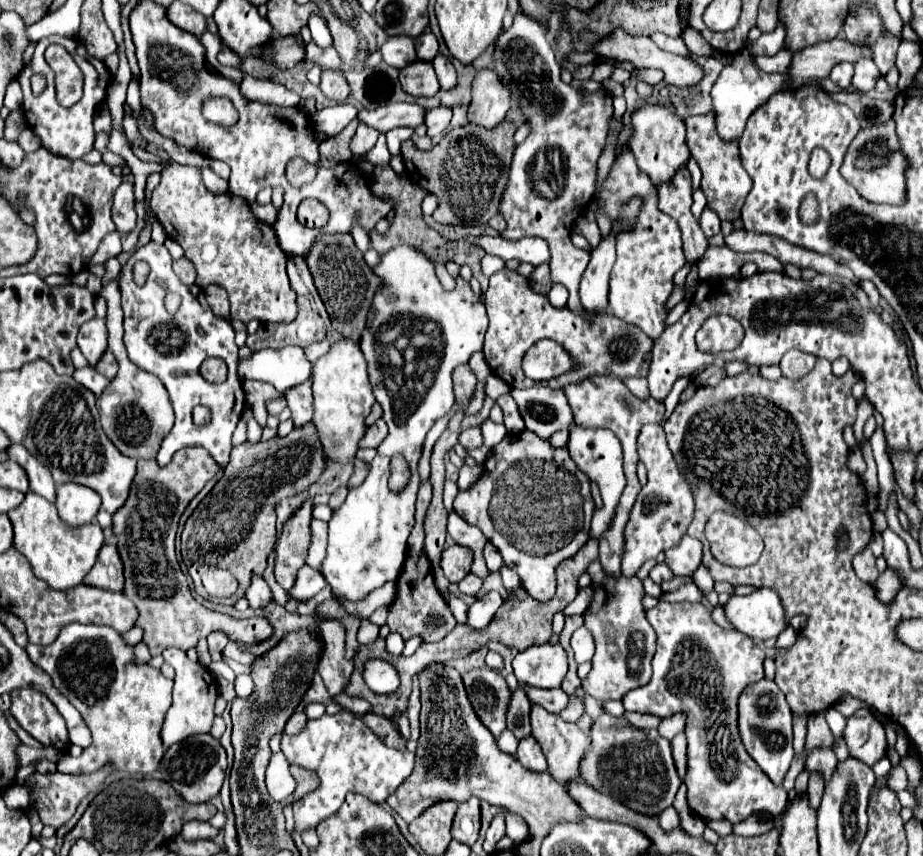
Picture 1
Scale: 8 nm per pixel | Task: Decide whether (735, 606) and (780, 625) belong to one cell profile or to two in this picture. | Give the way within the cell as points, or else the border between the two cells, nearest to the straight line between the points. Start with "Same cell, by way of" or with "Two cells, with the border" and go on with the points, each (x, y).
Same cell, by way of (777, 627)

